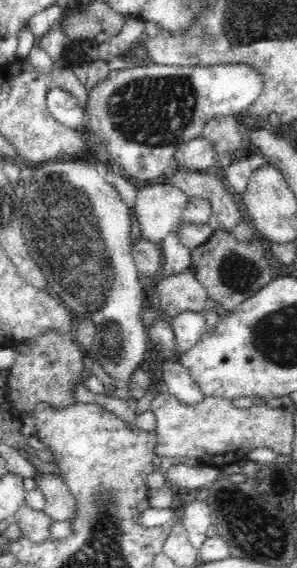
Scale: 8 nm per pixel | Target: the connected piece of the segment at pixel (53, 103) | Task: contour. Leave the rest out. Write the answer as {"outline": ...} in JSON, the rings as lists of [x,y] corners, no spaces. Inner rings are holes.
{"outline":[[[49,88],[46,104],[54,120],[66,128],[79,129],[86,125],[86,112],[78,106],[78,101],[63,88]]]}

